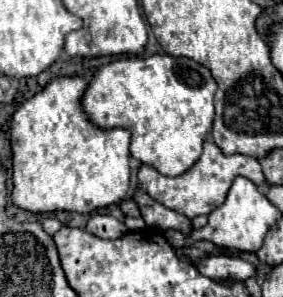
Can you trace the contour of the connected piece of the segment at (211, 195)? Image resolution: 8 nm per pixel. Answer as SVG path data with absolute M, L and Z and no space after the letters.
M205 140L203 142L203 154L201 154L201 158L185 174L169 178L169 176L159 174L151 166L141 166L139 168L139 186L153 200L157 200L159 204L163 204L163 206L167 206L167 208L171 208L171 210L187 216L187 218L195 218L199 214L209 214L213 208L221 206L223 200L225 200L225 196L227 196L227 190L229 190L233 178L237 178L237 176L245 176L251 182L255 182L257 186L265 186L267 184L267 180L263 176L263 170L261 170L261 164L259 164L257 158L243 156L243 154L225 156L215 142Z

